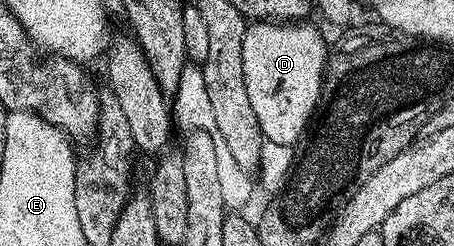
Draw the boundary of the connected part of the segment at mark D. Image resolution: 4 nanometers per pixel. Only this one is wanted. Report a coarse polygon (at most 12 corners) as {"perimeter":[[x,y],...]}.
{"perimeter":[[255,20],[245,89],[267,142],[294,147],[324,97],[329,42]]}

